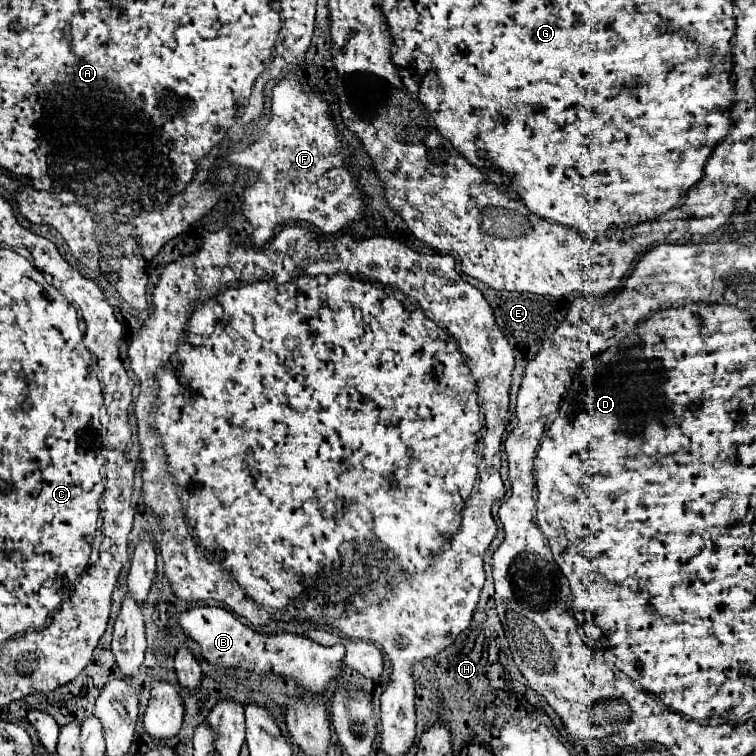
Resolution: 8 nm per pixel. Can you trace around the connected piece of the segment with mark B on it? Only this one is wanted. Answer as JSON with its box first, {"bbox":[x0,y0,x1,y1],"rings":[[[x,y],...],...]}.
{"bbox":[179,607,345,693],"rings":[[[195,607],[191,611],[181,613],[179,617],[181,629],[201,645],[203,657],[221,667],[241,667],[257,673],[277,673],[283,677],[295,679],[301,687],[311,693],[323,693],[327,683],[341,673],[341,659],[345,655],[343,645],[323,647],[307,637],[275,631],[275,633],[259,633],[253,627],[241,623],[231,611],[221,607]]]}

